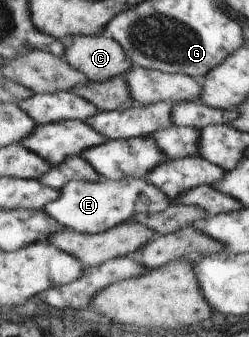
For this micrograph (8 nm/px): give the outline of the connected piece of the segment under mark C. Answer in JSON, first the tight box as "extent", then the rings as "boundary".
{"extent":[64,35,134,82],"boundary":[[[103,35],[73,36],[73,43],[65,48],[64,58],[69,65],[81,70],[91,82],[124,76],[134,65],[117,41]]]}

